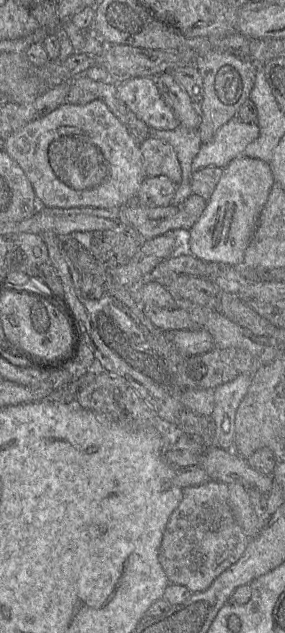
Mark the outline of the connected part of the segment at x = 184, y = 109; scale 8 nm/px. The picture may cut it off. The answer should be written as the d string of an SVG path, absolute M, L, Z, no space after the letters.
M165 72L158 75L155 80L162 98L174 112L180 126L198 129L201 125L201 116L196 112L196 105L173 76Z

